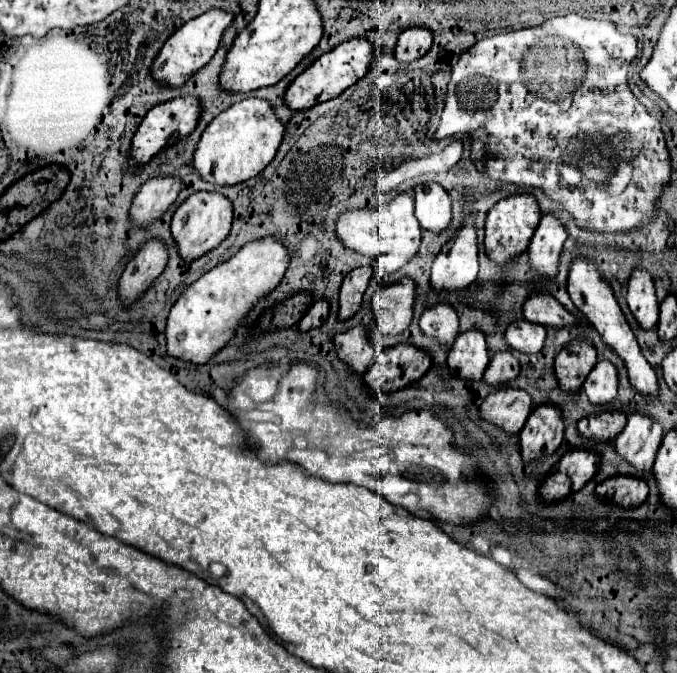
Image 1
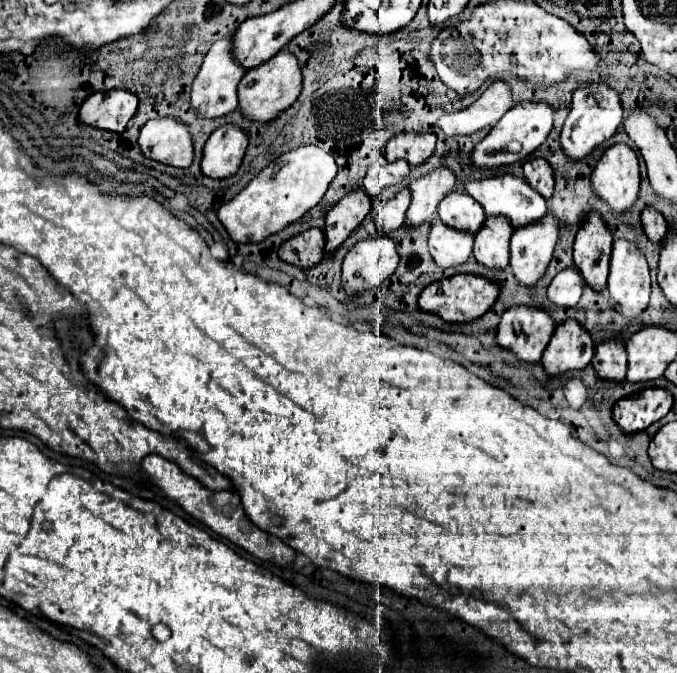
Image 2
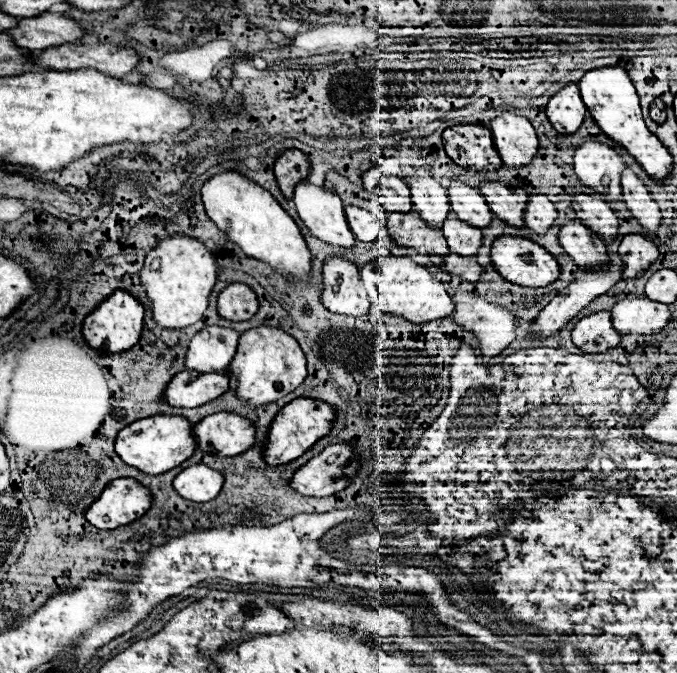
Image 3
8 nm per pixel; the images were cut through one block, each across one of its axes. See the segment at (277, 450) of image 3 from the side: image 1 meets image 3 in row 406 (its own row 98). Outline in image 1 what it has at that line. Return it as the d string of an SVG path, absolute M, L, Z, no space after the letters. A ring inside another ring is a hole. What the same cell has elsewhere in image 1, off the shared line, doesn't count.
M354 38L350 42L344 42L340 46L336 46L334 50L330 50L328 54L322 54L308 70L304 70L294 82L292 86L288 86L286 94L284 94L284 104L290 110L308 110L314 104L332 100L336 96L340 96L346 88L350 88L352 84L356 84L370 68L372 60L374 60L374 48L366 38Z

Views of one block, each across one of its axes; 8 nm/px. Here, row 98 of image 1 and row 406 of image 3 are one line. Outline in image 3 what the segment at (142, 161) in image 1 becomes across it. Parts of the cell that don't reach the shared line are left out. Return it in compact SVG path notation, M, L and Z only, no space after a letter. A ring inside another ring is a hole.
M182 370L176 374L164 390L164 402L180 408L198 408L216 400L228 390L228 374L208 374L200 376L200 372Z

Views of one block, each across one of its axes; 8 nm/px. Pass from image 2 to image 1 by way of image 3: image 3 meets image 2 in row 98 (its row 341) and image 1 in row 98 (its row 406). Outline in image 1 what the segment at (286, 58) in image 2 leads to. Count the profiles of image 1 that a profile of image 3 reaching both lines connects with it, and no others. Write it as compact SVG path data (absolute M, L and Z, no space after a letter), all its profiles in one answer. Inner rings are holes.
M248 98L236 102L228 110L220 112L202 132L194 150L192 164L202 180L216 186L234 186L260 174L274 158L284 136L284 126L276 118L270 102L260 98Z

